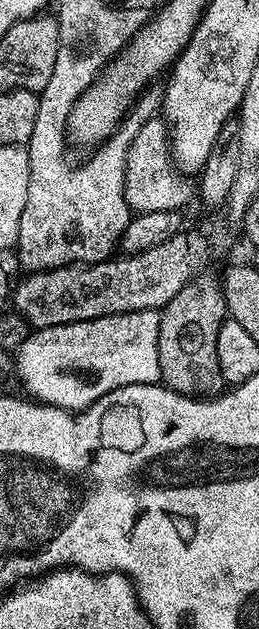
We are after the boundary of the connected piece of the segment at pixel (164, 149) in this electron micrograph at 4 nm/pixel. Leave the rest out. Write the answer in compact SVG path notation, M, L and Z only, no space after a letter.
M160 116L141 124L135 139L129 144L127 167L125 168L125 198L134 214L163 211L172 213L195 197L195 185L173 159L169 139L169 127Z

